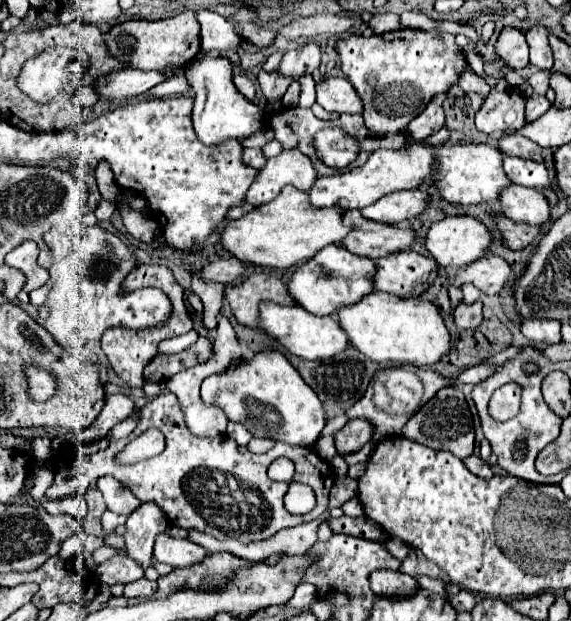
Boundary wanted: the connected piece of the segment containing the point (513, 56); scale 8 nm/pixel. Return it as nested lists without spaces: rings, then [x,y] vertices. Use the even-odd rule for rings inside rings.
[[[505,28],[499,34],[495,48],[501,60],[507,62],[515,70],[525,68],[529,64],[529,46],[525,42],[525,36],[519,34],[515,28]]]

